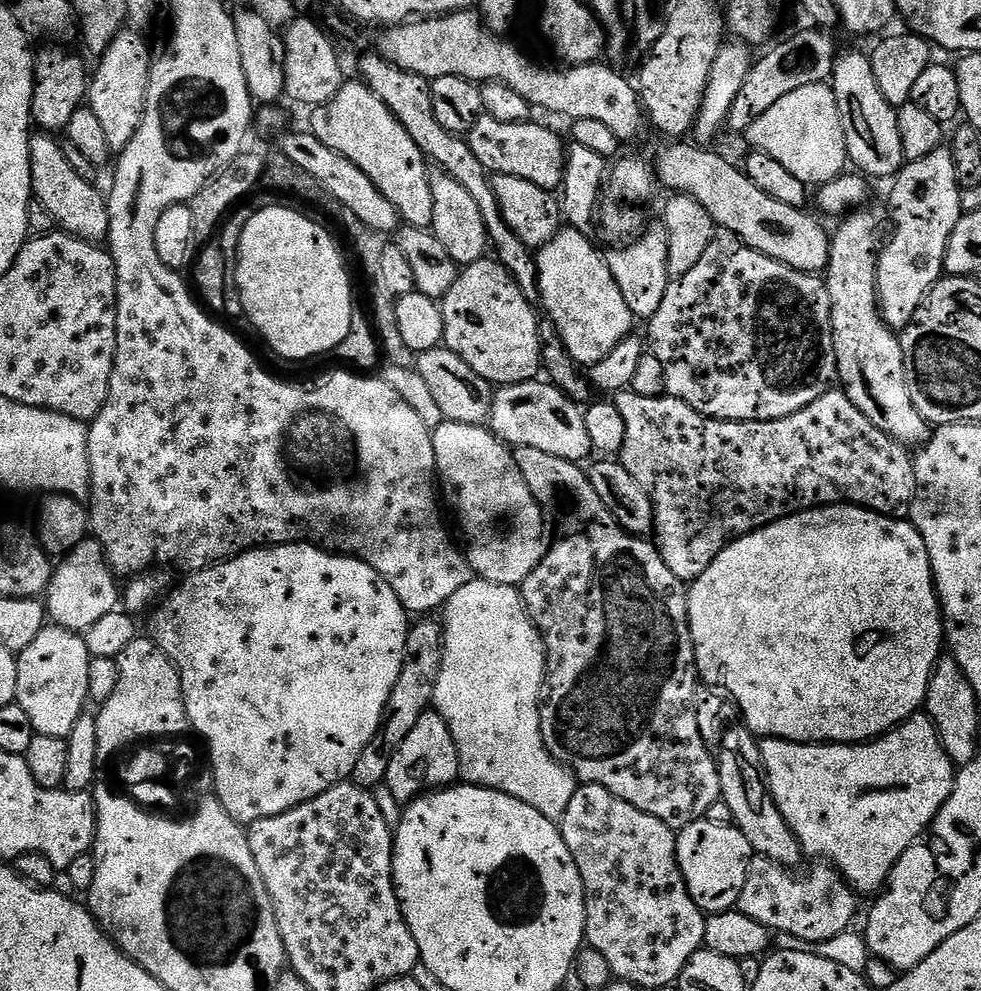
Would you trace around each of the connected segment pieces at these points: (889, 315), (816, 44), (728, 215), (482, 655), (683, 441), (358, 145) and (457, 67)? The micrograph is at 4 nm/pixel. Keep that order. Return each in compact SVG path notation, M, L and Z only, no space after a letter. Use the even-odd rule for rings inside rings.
M935 148L926 158L905 163L892 184L892 220L896 229L892 241L883 245L878 256L878 299L880 311L888 327L903 330L912 321L928 291L945 275L944 259L950 234L961 218L960 193L954 178L952 149Z
M807 26L801 32L788 36L777 48L769 47L764 57L757 59L746 76L742 90L734 99L730 108L727 127L732 127L740 134L747 133L748 128L759 116L766 114L774 102L786 98L794 90L802 90L802 86L814 86L831 81L832 71L836 65L838 47L831 31L820 26ZM772 48L772 49L771 49Z
M664 142L656 152L654 159L654 171L656 179L661 185L669 188L668 192L689 196L701 203L706 208L710 218L713 220L717 229L725 232L732 232L746 246L766 254L766 258L774 258L786 266L790 266L799 272L811 272L820 274L828 267L828 245L830 243L829 229L824 229L818 224L814 217L804 208L786 206L783 202L777 202L770 198L770 194L762 194L754 182L739 167L736 168L724 156L719 156L716 152L704 146L697 146L695 143L688 142Z
M479 578L469 579L466 586L462 586L462 590L458 590L458 594L454 594L454 598L450 598L445 602L442 609L442 627L444 629L444 653L442 654L442 662L440 663L440 673L436 679L436 689L432 695L432 704L435 711L439 712L441 718L446 722L446 726L450 730L450 734L454 738L456 743L456 749L458 750L458 758L460 759L460 780L466 784L476 784L479 788L493 788L499 792L505 792L510 794L514 798L518 798L522 802L526 802L530 806L534 806L539 812L546 818L559 822L566 814L566 806L570 806L570 798L574 798L576 789L578 787L578 781L573 772L568 769L565 764L560 764L553 756L546 750L546 742L542 738L542 730L540 729L540 701L542 699L542 693L544 690L544 673L546 671L546 657L544 655L544 639L540 637L540 632L534 626L534 622L529 618L528 612L524 609L524 599L520 596L519 587L510 584L499 584L498 582L490 582L489 580L482 580Z
M631 390L615 393L614 403L618 406L618 414L622 414L622 419L626 422L626 442L622 446L618 461L629 472L630 477L634 478L638 486L646 492L653 504L654 543L660 552L662 562L666 562L666 566L670 566L673 574L685 582L698 579L708 569L710 562L714 562L714 558L718 558L718 554L722 554L725 546L733 544L736 540L741 540L744 536L749 536L759 528L765 528L778 522L784 516L793 516L795 512L803 512L805 508L850 504L858 508L868 508L871 512L879 512L881 516L895 517L907 509L916 493L916 469L913 453L905 445L891 440L886 433L878 430L878 426L874 426L874 422L870 422L870 418L866 418L842 390L830 390L826 394L814 398L814 402L810 402L810 406L777 420L711 420L709 416L698 414L698 410L694 410L694 406L686 406L686 402L673 396L667 394L643 396Z
M355 79L345 82L330 103L311 109L312 135L330 146L330 150L342 154L342 158L354 162L354 166L358 166L358 170L362 170L362 174L386 194L404 224L431 229L434 197L430 194L429 161L414 138L406 134L402 122L398 122L386 102L363 79Z
M465 10L463 12L446 12L441 16L429 16L427 18L413 18L403 24L393 24L385 27L380 36L378 51L391 62L397 64L402 70L410 70L431 82L447 76L461 76L467 80L487 82L490 80L502 81L512 90L522 94L526 102L533 109L545 108L548 112L557 112L560 116L568 116L569 121L582 118L595 118L602 122L621 142L628 142L635 136L640 136L646 128L646 113L644 105L640 102L640 94L635 83L632 84L620 72L615 72L605 62L593 62L591 64L574 64L556 68L543 68L536 60L531 60L516 44L511 44L508 38L501 38L493 32L479 11Z

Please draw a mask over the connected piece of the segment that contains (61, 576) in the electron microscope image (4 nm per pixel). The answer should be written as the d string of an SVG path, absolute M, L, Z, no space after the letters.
M83 539L80 544L69 549L59 563L55 565L46 593L46 612L57 627L83 632L103 615L117 611L122 592L120 588L116 589L118 577L108 565L104 547L99 540Z

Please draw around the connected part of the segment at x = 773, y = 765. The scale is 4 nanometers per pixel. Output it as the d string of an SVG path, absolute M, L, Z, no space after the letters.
M917 714L905 720L903 724L893 728L892 731L878 736L874 740L863 744L837 744L829 742L827 744L796 744L792 740L778 740L775 738L764 738L759 741L764 759L764 770L768 777L768 787L772 789L772 796L776 799L776 804L780 807L780 813L786 818L786 822L792 827L792 832L800 839L800 847L805 853L817 852L817 857L831 862L840 871L845 880L856 889L857 893L872 892L876 894L888 883L888 876L894 870L898 858L906 854L906 850L921 839L920 836L929 831L933 820L942 810L944 803L950 798L950 794L956 786L957 765L952 763L948 757L948 751L944 748L944 743L940 737L940 731L936 729L936 724L932 717L927 714Z

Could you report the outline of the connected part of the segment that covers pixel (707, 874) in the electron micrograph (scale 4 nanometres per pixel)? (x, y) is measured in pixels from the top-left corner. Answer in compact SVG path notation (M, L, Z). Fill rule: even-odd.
M707 818L683 825L676 838L676 857L682 878L690 890L690 898L694 898L694 902L706 914L730 912L739 905L742 886L746 886L746 874L750 870L753 855L750 842L740 828L732 824L715 824Z

